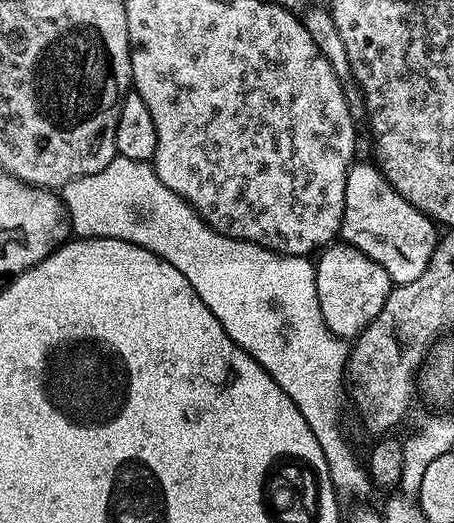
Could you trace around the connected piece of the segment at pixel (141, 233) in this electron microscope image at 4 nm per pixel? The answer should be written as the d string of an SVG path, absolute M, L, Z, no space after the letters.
M116 155L101 171L97 171L93 175L78 177L70 181L69 184L63 186L61 190L61 200L64 207L67 208L70 232L74 234L76 238L116 237L122 241L133 243L137 247L145 247L149 251L153 251L157 254L162 261L173 263L173 267L177 267L177 271L181 271L181 275L185 275L185 279L189 279L189 287L193 287L193 291L197 295L201 295L201 303L205 303L205 307L209 307L209 311L213 311L213 315L217 315L217 323L221 323L221 327L225 327L225 335L229 335L229 339L233 339L233 343L237 343L237 347L241 347L245 350L247 354L275 380L277 387L281 387L281 391L285 391L285 395L289 395L289 399L293 399L293 403L297 403L297 411L301 411L301 415L305 415L305 423L309 423L313 435L317 435L317 443L321 443L321 452L325 454L325 463L329 463L329 475L331 476L331 482L335 484L336 490L343 492L344 489L351 497L358 495L359 484L362 483L363 477L365 481L365 469L360 462L359 465L355 462L355 457L351 454L350 447L347 446L342 433L339 431L337 417L335 415L335 396L339 393L339 383L341 385L345 379L349 345L344 338L334 337L329 331L329 327L324 323L323 316L321 315L321 303L317 303L315 266L306 256L290 257L284 253L274 253L272 249L254 245L252 241L238 241L235 237L227 237L224 233L218 233L217 230L211 228L211 226L196 213L194 207L187 202L185 198L181 195L177 195L173 191L169 191L169 187L165 187L165 183L161 183L161 179L155 174L154 164L138 161L137 159L125 159L124 157Z

